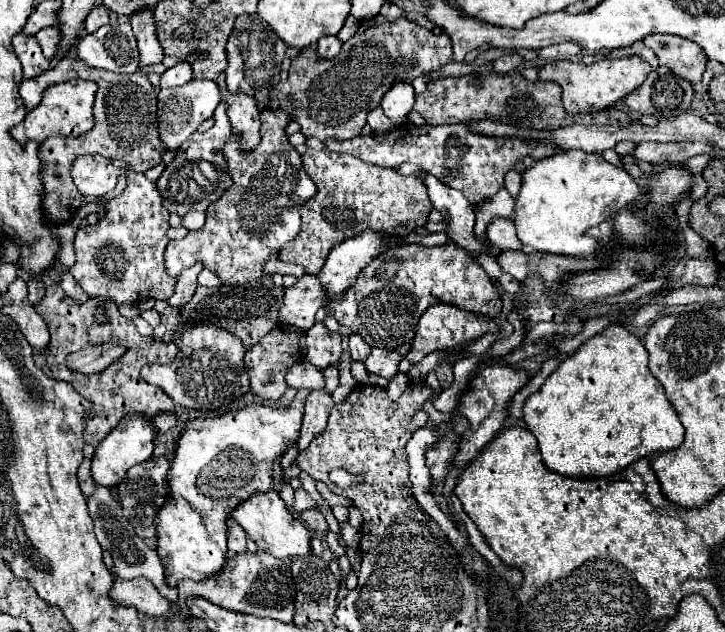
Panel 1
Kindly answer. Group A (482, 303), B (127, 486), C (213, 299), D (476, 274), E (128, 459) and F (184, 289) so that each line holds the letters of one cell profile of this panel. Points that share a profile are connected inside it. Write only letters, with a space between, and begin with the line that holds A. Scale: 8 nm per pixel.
A D
B
C
E
F

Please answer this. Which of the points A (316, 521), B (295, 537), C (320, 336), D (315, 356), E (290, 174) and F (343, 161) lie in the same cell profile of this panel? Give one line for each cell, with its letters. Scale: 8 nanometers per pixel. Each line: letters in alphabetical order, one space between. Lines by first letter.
A
B
C D
E
F

